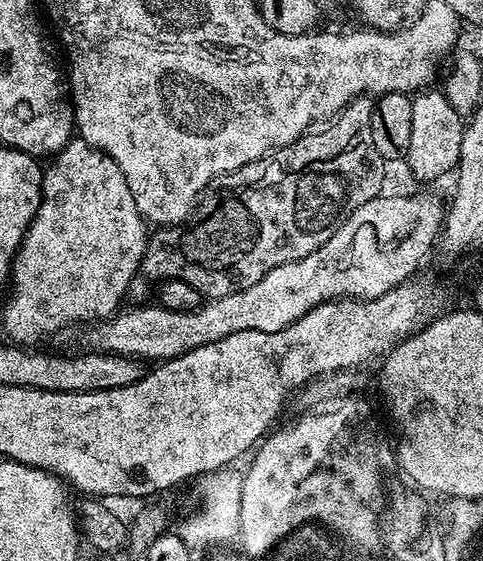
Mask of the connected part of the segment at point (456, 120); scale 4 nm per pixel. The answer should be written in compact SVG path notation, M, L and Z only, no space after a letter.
M436 88L425 89L412 98L412 131L411 141L406 151L404 162L408 164L411 174L418 180L434 180L442 177L446 172L450 173L457 167L462 142L464 122L462 116L447 100L443 91Z

